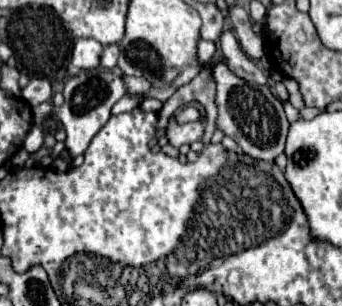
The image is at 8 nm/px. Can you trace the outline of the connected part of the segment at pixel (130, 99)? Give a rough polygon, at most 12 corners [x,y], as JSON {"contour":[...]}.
{"contour":[[126,94],[114,104],[112,114],[132,112],[142,102],[142,94]]}

